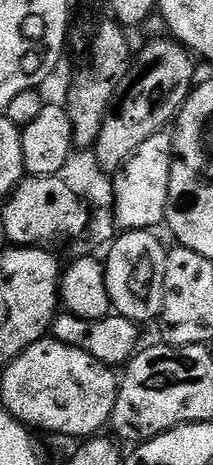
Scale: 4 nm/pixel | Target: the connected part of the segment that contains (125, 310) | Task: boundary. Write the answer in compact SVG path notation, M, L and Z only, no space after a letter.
M154 231L128 232L115 240L111 253L105 256L107 270L107 289L111 299L112 309L118 315L135 321L140 326L158 321L163 309L163 295L165 294L165 262L168 249L163 248L161 241L155 237Z

